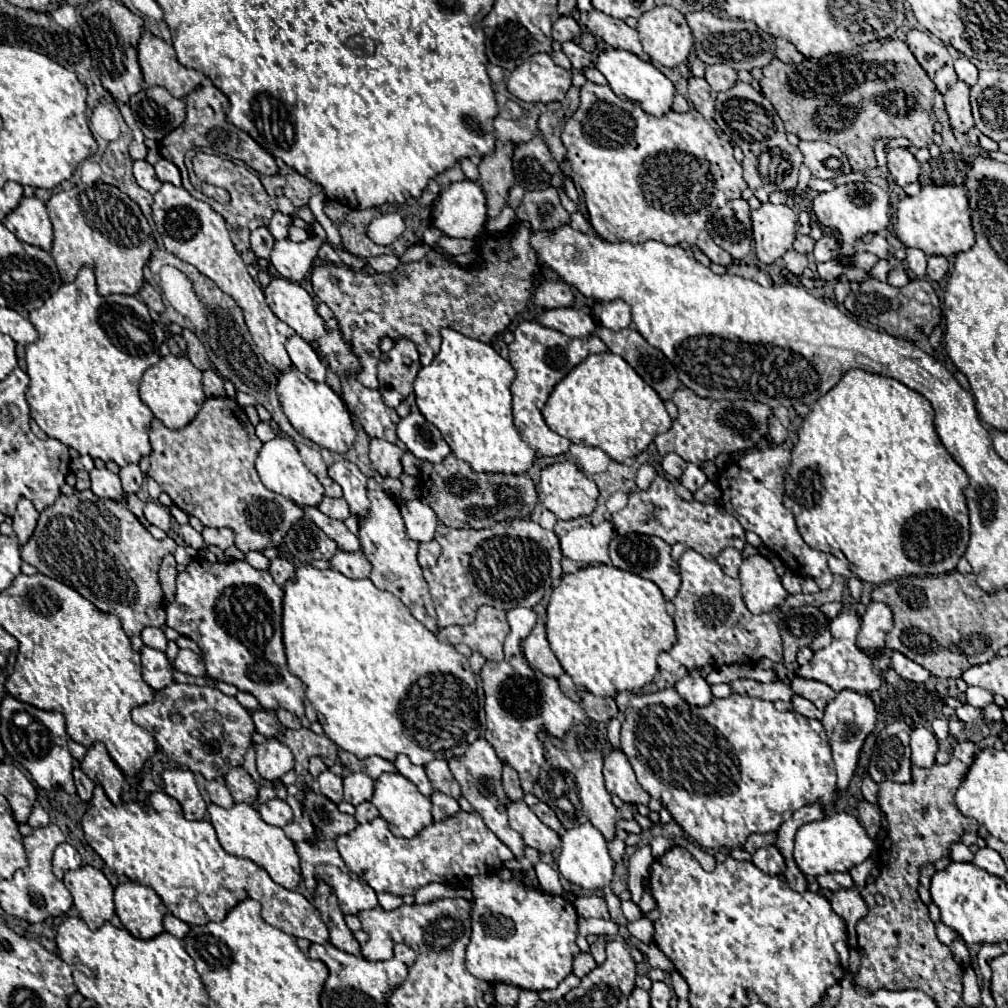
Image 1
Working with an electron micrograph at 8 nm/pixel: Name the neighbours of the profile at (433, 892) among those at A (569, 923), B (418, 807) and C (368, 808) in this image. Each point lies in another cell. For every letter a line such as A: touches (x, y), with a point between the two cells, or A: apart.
A: touches (470, 891)
B: apart
C: apart

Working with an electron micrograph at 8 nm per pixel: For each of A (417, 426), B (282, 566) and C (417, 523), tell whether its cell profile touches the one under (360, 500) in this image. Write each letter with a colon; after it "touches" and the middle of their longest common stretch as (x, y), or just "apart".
A: apart
B: apart
C: apart

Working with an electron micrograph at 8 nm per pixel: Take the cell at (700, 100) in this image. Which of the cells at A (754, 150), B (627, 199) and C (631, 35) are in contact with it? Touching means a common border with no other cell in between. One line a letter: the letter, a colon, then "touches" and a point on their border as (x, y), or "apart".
A: touches (714, 105)
B: touches (700, 113)
C: apart

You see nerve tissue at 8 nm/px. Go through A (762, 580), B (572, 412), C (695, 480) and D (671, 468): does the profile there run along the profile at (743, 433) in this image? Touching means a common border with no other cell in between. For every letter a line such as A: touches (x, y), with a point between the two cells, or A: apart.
A: apart
B: touches (662, 433)
C: touches (693, 463)
D: touches (677, 455)

